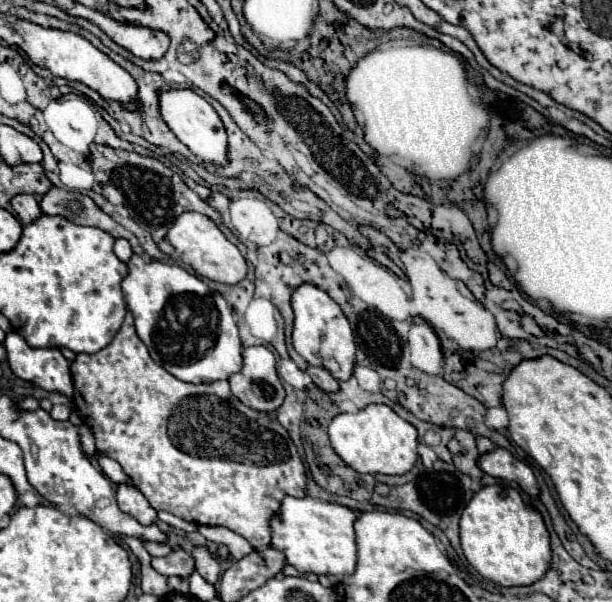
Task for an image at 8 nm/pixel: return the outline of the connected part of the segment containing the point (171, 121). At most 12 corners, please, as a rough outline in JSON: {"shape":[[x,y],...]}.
{"shape":[[190,89],[160,93],[160,113],[204,163],[228,165],[226,129]]}

